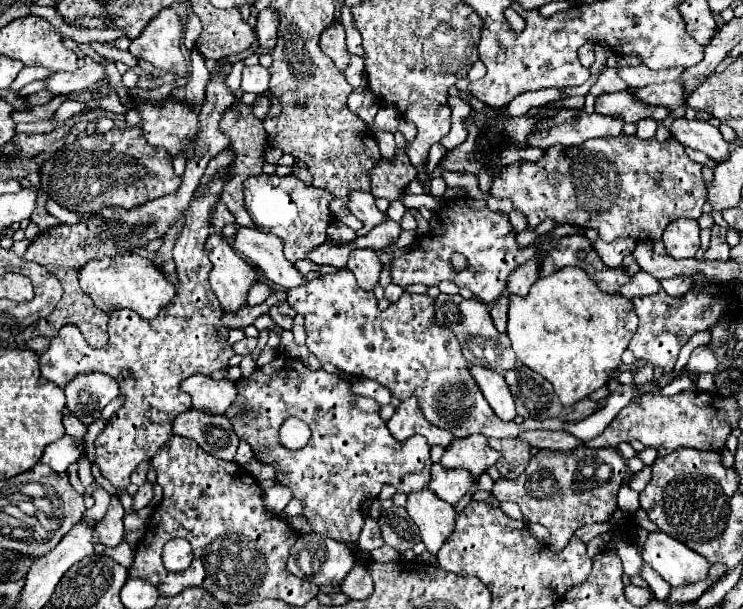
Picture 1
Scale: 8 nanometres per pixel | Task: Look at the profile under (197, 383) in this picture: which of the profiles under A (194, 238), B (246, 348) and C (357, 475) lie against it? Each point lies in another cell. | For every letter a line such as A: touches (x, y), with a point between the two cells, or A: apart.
A: touches (187, 392)
B: apart
C: touches (236, 398)

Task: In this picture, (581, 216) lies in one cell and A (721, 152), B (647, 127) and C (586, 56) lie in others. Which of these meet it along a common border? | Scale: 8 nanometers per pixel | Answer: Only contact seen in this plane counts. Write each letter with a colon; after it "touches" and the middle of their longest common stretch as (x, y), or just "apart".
A: touches (677, 140)
B: touches (643, 138)
C: apart

